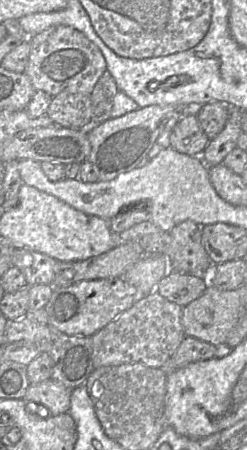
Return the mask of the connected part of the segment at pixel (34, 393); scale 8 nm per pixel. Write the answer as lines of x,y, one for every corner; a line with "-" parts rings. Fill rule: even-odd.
49,379
31,384
27,389
24,400
45,406
52,416
67,413
70,408
71,389
62,383

